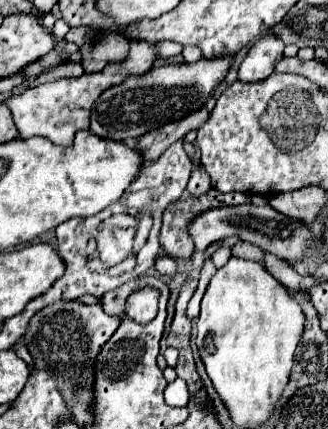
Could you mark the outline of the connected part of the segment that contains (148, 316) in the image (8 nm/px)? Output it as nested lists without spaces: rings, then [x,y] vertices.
[[[143,287],[143,289],[137,289],[137,291],[133,291],[133,293],[127,297],[123,317],[131,317],[133,321],[151,321],[151,319],[155,319],[155,315],[157,315],[158,303],[159,291],[157,291],[155,287]]]

